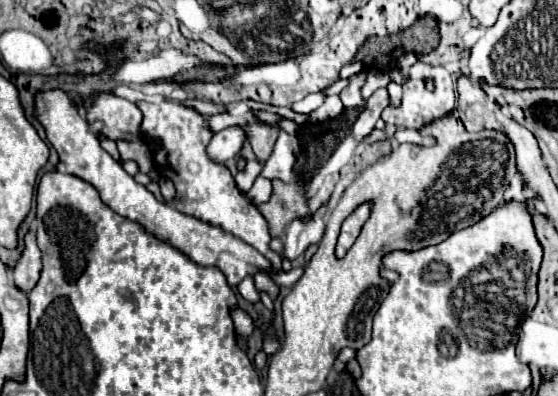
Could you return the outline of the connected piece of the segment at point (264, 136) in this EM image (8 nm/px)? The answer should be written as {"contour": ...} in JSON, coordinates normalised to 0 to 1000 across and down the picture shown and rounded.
{"contour":[[[439,313],[439,328],[443,328],[443,348],[453,369],[461,404],[475,409],[489,384],[498,343],[496,328],[478,313]]]}

